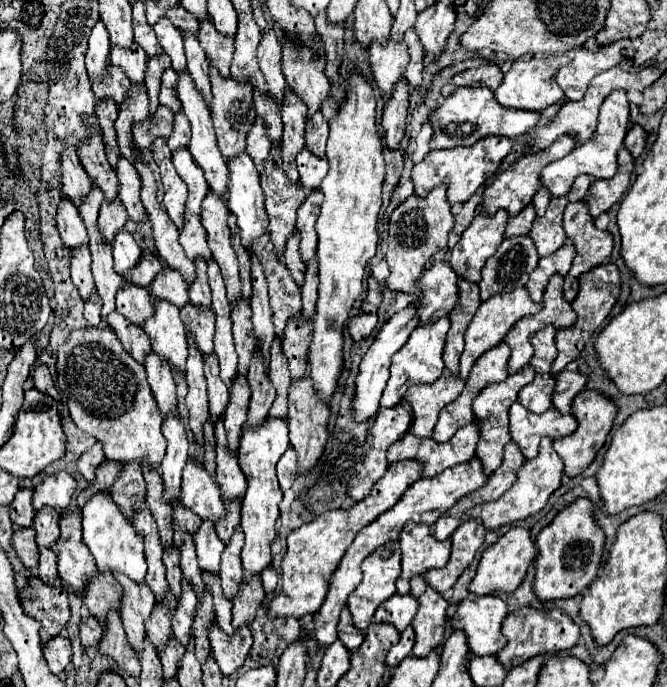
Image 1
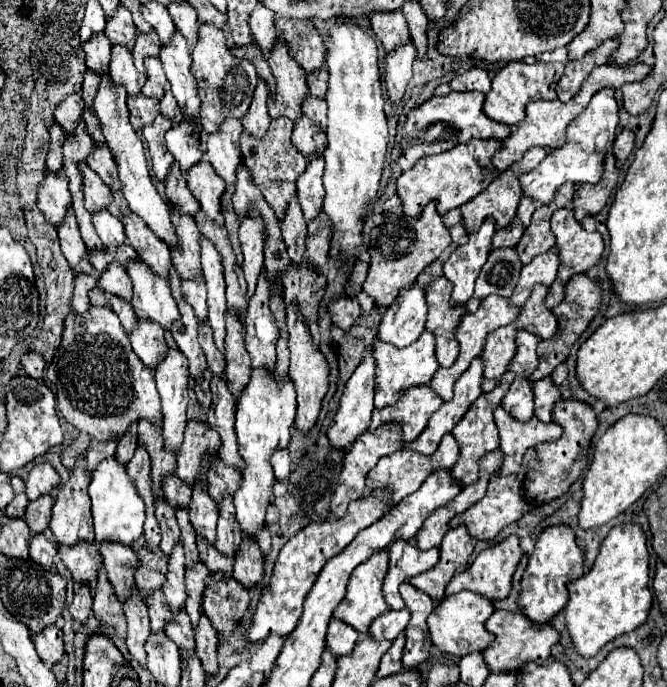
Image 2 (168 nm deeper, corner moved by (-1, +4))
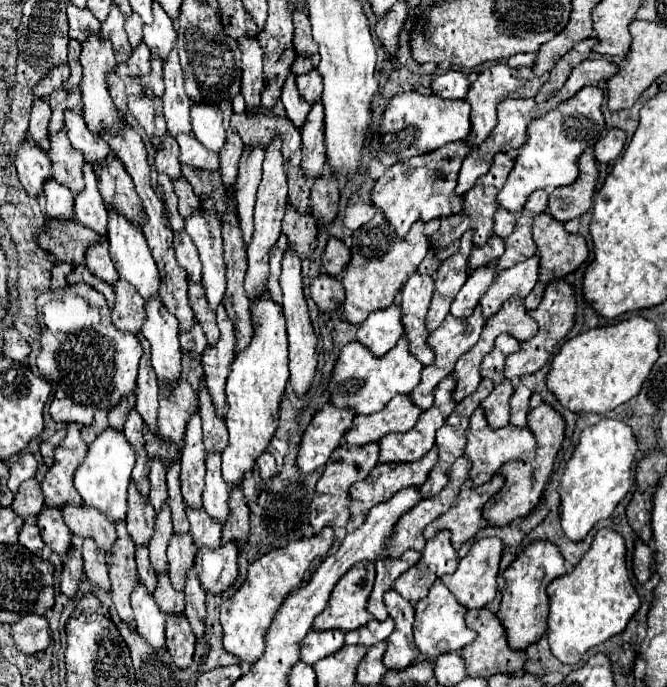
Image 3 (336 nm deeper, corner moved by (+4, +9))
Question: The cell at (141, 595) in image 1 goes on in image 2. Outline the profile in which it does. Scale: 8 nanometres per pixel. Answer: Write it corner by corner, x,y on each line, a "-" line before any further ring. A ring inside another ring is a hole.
104,541
104,545
96,545
102,555
102,563
108,571
108,579
116,589
120,601
130,597
130,589
134,587
134,571
138,565
136,553
128,545
116,545
116,541

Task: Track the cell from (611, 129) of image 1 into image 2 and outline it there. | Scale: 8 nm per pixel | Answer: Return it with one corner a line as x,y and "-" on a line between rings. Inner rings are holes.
600,89
592,97
584,113
580,113
580,117
576,117
568,125
566,145
552,149
536,169
520,175
520,187
522,187
524,197
530,197
542,205
548,205
554,199
556,189
566,181
576,183
576,185
598,183
602,179
604,153
612,147
616,139
616,127
618,127
618,101
614,99
614,91

